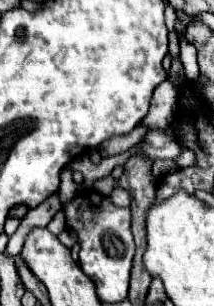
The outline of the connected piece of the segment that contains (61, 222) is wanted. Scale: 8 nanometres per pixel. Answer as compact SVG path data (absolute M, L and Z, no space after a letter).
M59 210L59 212L55 214L55 218L47 224L47 230L49 230L49 232L53 232L55 236L57 236L59 232L63 232L63 230L65 230L65 212L63 212L63 210Z

